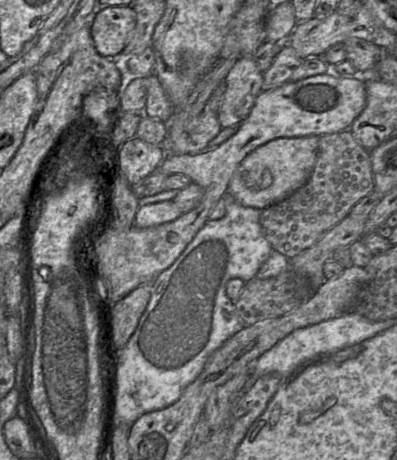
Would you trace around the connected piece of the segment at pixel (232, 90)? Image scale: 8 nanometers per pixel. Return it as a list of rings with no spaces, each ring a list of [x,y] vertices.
[[[241,56],[224,79],[226,90],[218,109],[222,128],[239,125],[250,113],[263,87],[263,72],[252,56]]]

